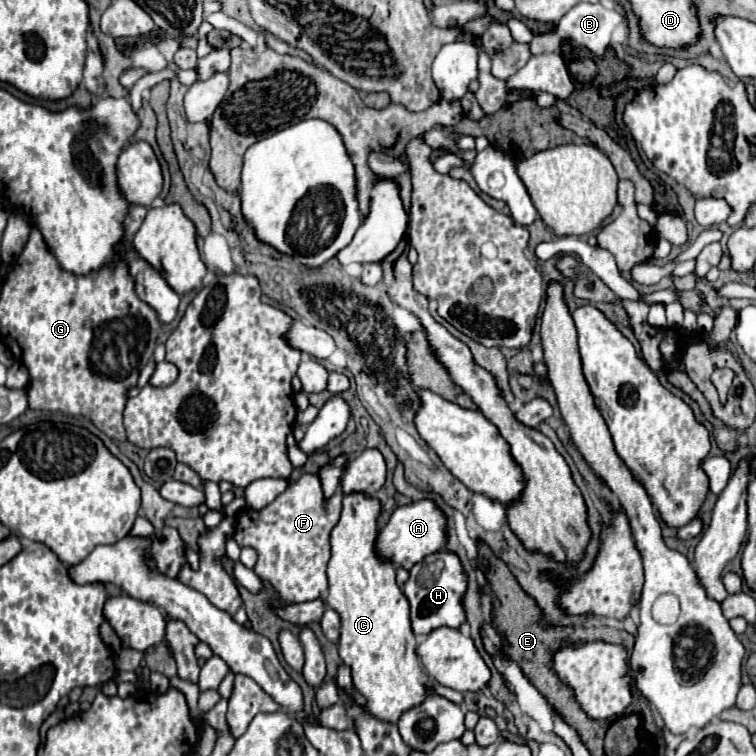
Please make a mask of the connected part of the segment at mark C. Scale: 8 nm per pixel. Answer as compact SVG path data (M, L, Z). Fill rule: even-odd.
M365 493L343 495L343 511L331 533L333 557L327 569L327 605L341 617L339 655L351 667L353 685L365 695L369 713L381 721L397 723L403 711L423 701L425 685L433 685L439 695L457 705L463 703L463 693L431 681L417 661L417 637L409 621L409 601L395 581L395 565L377 561L377 553L373 553L379 515L381 501L377 497L365 497Z

